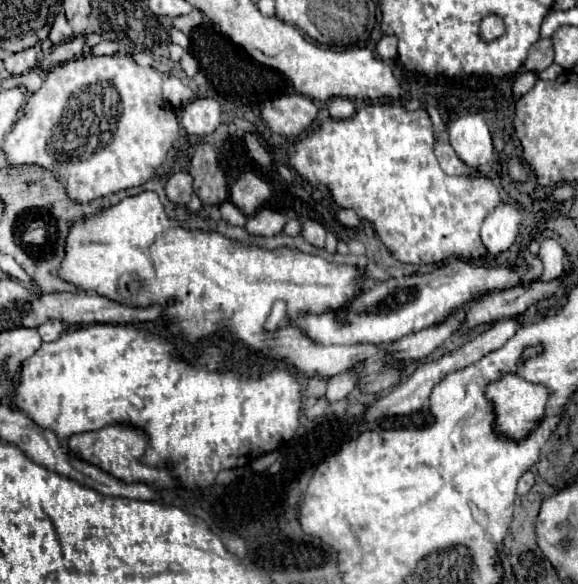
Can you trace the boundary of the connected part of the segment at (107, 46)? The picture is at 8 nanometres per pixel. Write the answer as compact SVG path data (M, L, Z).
M102 41L100 45L90 49L90 53L94 53L94 55L114 55L116 51L118 51L118 43L116 41Z

